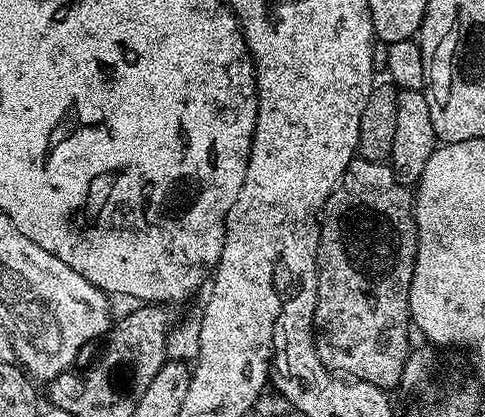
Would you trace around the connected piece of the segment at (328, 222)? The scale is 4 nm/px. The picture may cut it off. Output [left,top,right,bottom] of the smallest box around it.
[312,157,416,393]

